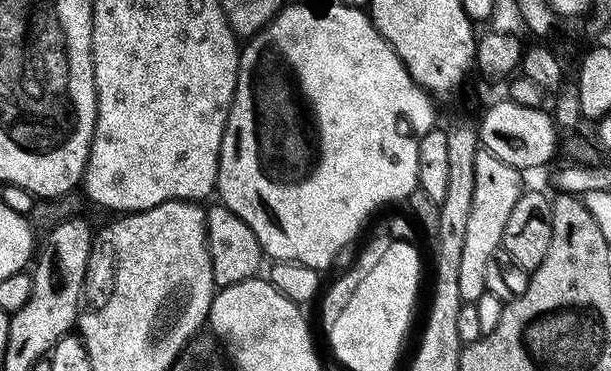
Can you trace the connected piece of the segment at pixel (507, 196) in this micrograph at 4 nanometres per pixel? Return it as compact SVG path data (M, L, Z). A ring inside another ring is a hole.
M478 153L475 160L475 192L471 196L471 212L467 216L467 236L463 236L463 260L459 260L459 292L462 303L477 304L480 303L480 298L486 297L487 264L495 260L496 254L493 253L501 250L501 237L507 216L511 216L511 208L515 208L515 200L519 200L523 192L521 178L522 171L491 154Z

